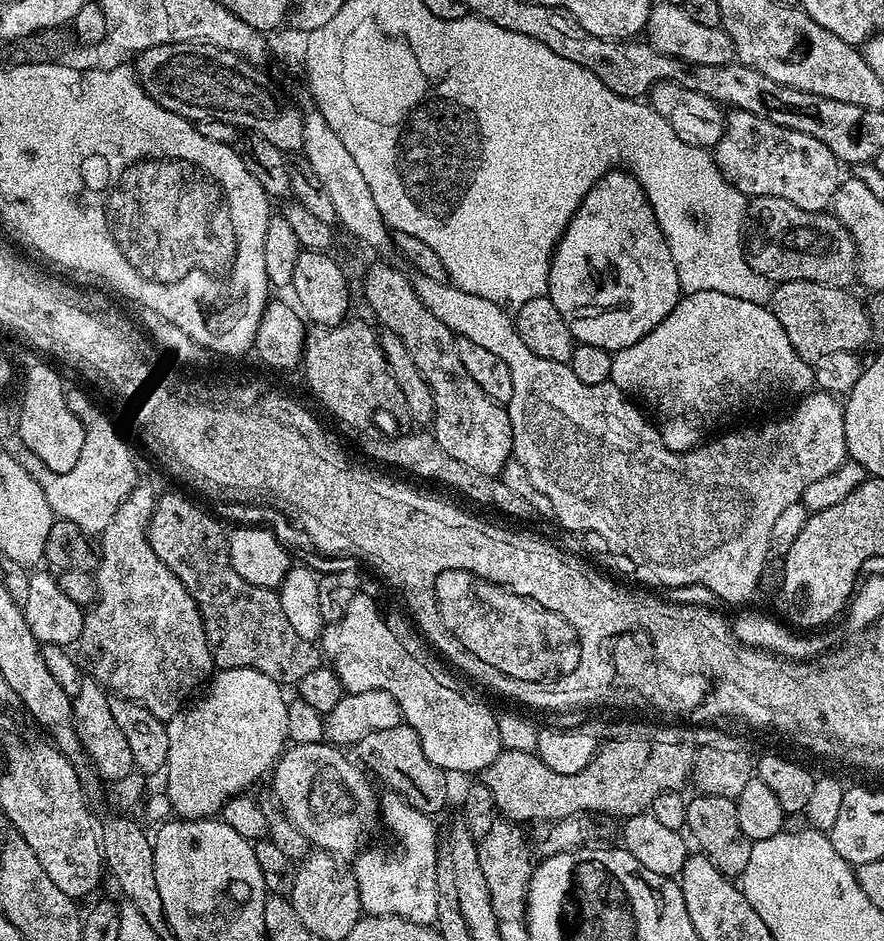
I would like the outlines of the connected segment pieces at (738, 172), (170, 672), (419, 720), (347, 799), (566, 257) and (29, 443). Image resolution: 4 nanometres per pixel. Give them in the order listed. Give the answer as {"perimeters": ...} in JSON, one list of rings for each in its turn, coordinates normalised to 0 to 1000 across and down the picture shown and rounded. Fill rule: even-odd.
{"perimeters":[[[[825,118],[819,141],[808,158],[812,181],[842,209],[874,208],[889,210],[907,223],[933,224],[940,218],[952,190],[951,171],[939,159],[930,155],[925,147],[880,134],[857,121]]],[[[162,516],[155,518],[149,526],[141,529],[133,538],[133,542],[129,546],[124,559],[120,559],[118,564],[112,566],[111,598],[106,605],[110,631],[102,648],[95,651],[95,664],[93,665],[93,674],[88,681],[88,689],[95,692],[95,697],[100,700],[101,708],[104,709],[105,715],[103,714],[103,717],[106,719],[109,726],[117,727],[123,736],[138,740],[144,744],[150,744],[161,750],[165,750],[165,755],[170,755],[170,759],[174,759],[181,765],[189,767],[195,761],[202,759],[204,755],[209,751],[210,745],[214,743],[212,740],[223,730],[222,735],[241,717],[242,707],[240,696],[238,695],[238,687],[233,682],[231,662],[229,661],[226,649],[219,640],[219,635],[213,630],[212,623],[181,596],[179,589],[174,589],[174,584],[167,575],[167,552],[172,548],[172,540],[176,537],[176,532],[178,528],[175,526],[172,527],[170,520],[162,519]]],[[[408,627],[404,629],[400,635],[396,635],[396,644],[391,644],[391,652],[387,652],[387,657],[368,662],[365,672],[360,677],[361,688],[364,690],[364,697],[368,702],[382,716],[382,721],[389,729],[390,736],[395,735],[413,735],[414,733],[437,733],[437,738],[441,738],[452,751],[452,759],[456,768],[462,769],[473,780],[473,784],[477,784],[477,797],[482,797],[482,806],[486,806],[486,810],[491,810],[491,814],[502,817],[503,821],[511,820],[538,820],[546,821],[548,817],[553,816],[567,801],[568,794],[566,791],[563,765],[552,752],[546,752],[543,748],[537,748],[534,744],[528,744],[520,735],[515,735],[507,727],[501,727],[468,694],[462,693],[462,689],[443,673],[443,667],[437,660],[430,656],[430,646],[425,643],[425,638],[421,633],[415,633],[415,628]]],[[[371,789],[331,790],[317,800],[305,828],[311,853],[354,899],[383,912],[398,912],[413,900],[412,892],[420,886],[425,871],[428,876],[430,852],[413,817],[385,799]]],[[[687,183],[665,203],[624,267],[618,313],[624,318],[627,325],[631,325],[631,334],[636,334],[636,342],[640,342],[648,362],[681,368],[693,376],[702,374],[708,368],[717,368],[717,363],[735,355],[735,351],[740,351],[740,346],[744,346],[744,342],[762,329],[771,313],[767,287],[762,287],[762,274],[758,274],[758,261],[753,261],[753,253],[740,232],[740,223],[714,183]]],[[[58,386],[41,387],[27,404],[27,423],[24,431],[20,464],[35,484],[48,487],[52,495],[62,502],[84,499],[93,482],[95,450],[79,436],[77,417],[68,405],[67,394]]]]}

